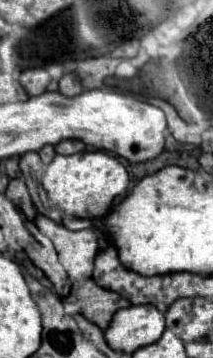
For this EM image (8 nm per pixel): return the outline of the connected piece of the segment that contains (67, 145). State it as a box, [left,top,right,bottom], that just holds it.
[55,140,85,154]

